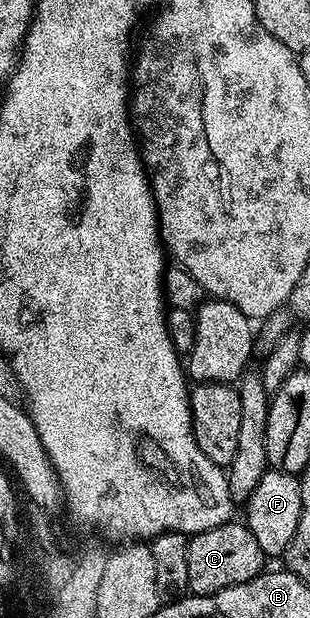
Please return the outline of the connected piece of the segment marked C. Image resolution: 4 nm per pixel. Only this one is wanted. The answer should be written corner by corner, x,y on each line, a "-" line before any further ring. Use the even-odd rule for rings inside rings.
231,519
224,525
217,525
203,533
195,533
187,540
188,589
191,594
208,597
224,591
233,585
248,583
263,572
264,555
256,535
244,523

